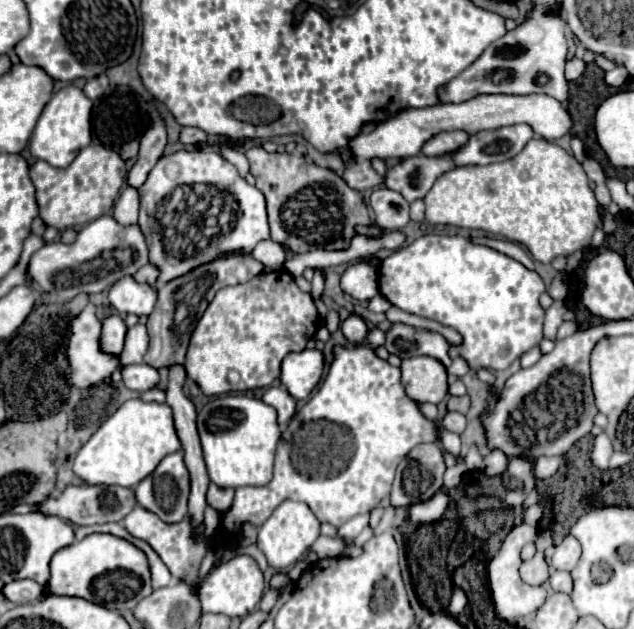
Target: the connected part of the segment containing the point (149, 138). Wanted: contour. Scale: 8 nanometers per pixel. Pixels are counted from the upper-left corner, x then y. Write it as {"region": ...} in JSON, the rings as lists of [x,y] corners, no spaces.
{"region":[[[158,120],[158,124],[154,124],[154,128],[150,128],[150,132],[146,132],[146,136],[142,136],[140,140],[140,152],[138,152],[136,164],[128,174],[130,186],[140,188],[144,184],[148,172],[154,168],[164,148],[166,148],[166,128],[162,126],[162,120]]]}

